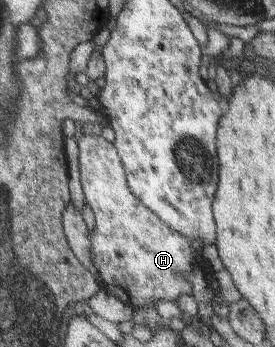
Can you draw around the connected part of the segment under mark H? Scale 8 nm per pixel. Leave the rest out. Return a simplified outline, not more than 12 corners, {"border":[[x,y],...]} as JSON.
{"border":[[115,143],[77,144],[90,264],[133,315],[191,295],[191,241],[129,190]]}

